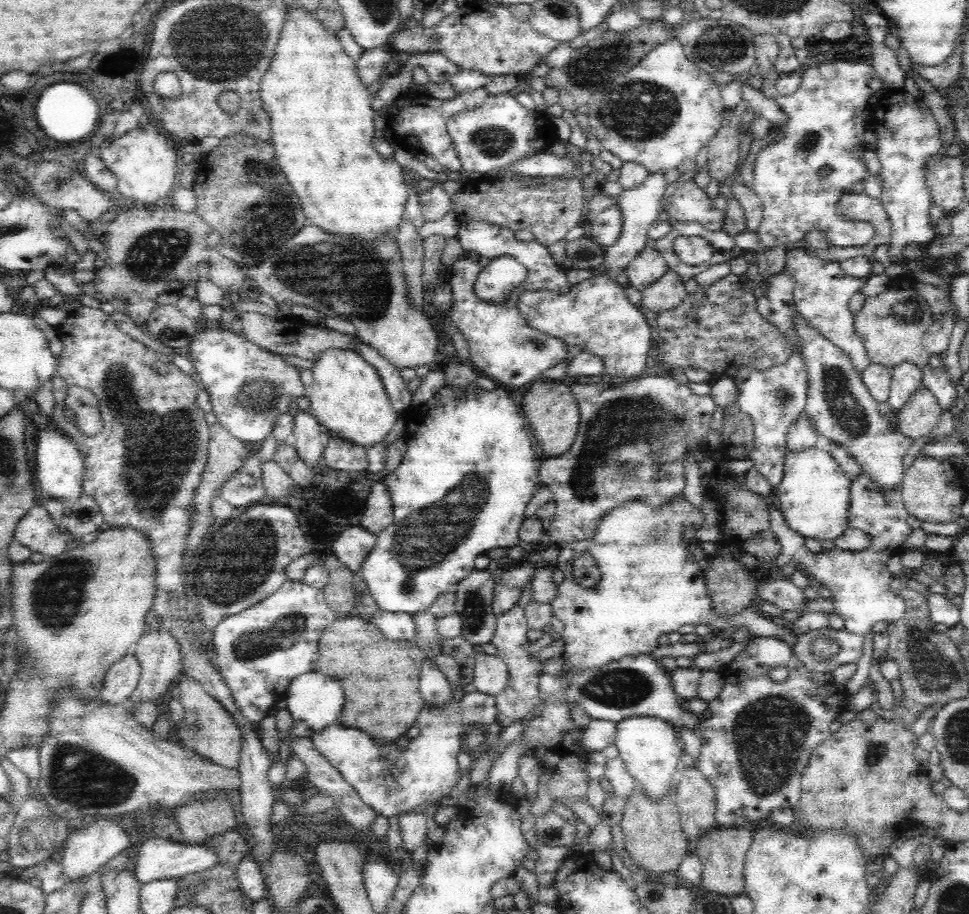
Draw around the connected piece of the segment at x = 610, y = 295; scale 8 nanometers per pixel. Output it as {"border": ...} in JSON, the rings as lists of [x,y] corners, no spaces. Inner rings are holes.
{"border":[[[596,276],[572,285],[566,293],[550,291],[527,292],[518,301],[520,314],[528,321],[532,328],[536,328],[548,336],[564,340],[564,343],[574,346],[584,345],[585,351],[590,351],[604,361],[603,372],[616,378],[631,378],[632,381],[642,377],[646,372],[646,358],[654,348],[654,329],[652,316],[640,304],[632,304],[628,300],[626,291],[617,281],[606,276]]]}

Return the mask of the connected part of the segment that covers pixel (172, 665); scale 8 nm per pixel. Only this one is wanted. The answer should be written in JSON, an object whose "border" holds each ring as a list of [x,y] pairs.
{"border":[[[164,628],[158,631],[144,632],[131,652],[136,655],[141,672],[137,688],[134,690],[134,694],[130,696],[130,700],[126,706],[129,712],[132,712],[137,703],[145,701],[153,702],[158,696],[165,694],[168,688],[170,688],[169,685],[177,682],[178,677],[182,674],[178,642],[174,639],[174,635]]]}

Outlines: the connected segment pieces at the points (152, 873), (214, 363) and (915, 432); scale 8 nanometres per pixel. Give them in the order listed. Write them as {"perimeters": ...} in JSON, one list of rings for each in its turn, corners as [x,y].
{"perimeters":[[[[152,837],[138,847],[130,874],[135,876],[136,880],[141,883],[176,878],[176,876],[186,877],[187,875],[211,869],[217,863],[217,860],[217,850],[203,843],[182,845],[162,837]]],[[[228,325],[202,330],[192,340],[187,358],[196,368],[199,382],[210,395],[216,421],[242,442],[262,442],[272,432],[276,418],[290,402],[305,395],[295,366],[235,334]]],[[[918,387],[896,414],[897,431],[913,440],[927,436],[937,426],[943,410],[926,387]]]]}

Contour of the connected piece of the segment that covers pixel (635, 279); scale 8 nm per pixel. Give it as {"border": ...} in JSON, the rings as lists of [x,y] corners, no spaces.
{"border":[[[643,249],[626,268],[630,286],[642,292],[668,271],[668,264],[655,249]]]}

